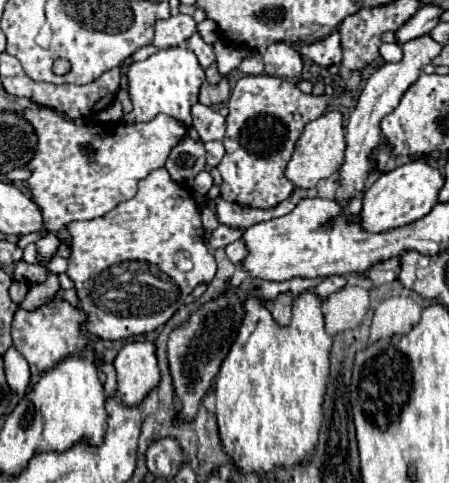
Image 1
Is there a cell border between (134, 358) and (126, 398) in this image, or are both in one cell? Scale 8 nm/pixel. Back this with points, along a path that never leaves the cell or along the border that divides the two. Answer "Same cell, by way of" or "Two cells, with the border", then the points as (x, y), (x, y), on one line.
Same cell, by way of (128, 398)

